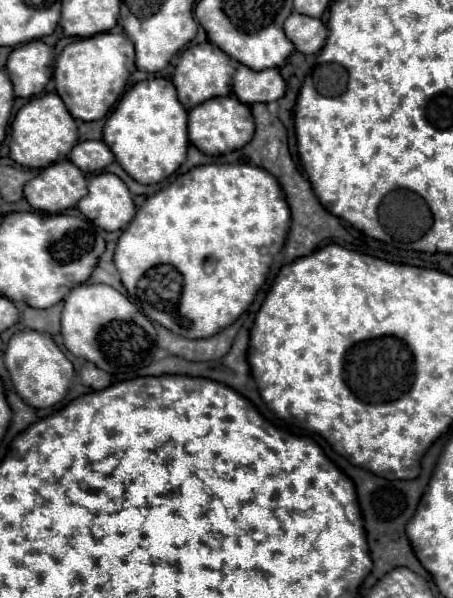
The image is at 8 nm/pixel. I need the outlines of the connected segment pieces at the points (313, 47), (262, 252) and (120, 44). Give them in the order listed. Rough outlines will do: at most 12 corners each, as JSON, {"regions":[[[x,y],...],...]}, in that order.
{"regions":[[[293,12],[285,34],[303,54],[317,54],[327,38],[319,18]],[[205,164],[137,210],[115,266],[183,338],[231,326],[291,214],[275,176]],[[103,32],[63,48],[57,94],[99,120],[135,70],[133,42]]]}

